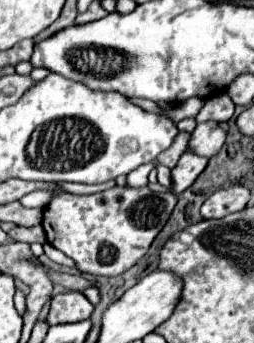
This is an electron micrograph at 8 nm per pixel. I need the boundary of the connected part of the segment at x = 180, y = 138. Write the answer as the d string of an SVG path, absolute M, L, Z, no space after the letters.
M179 132L175 142L163 154L159 154L157 162L165 164L167 168L173 168L177 164L177 160L181 158L181 154L187 150L187 142L189 142L189 132Z

